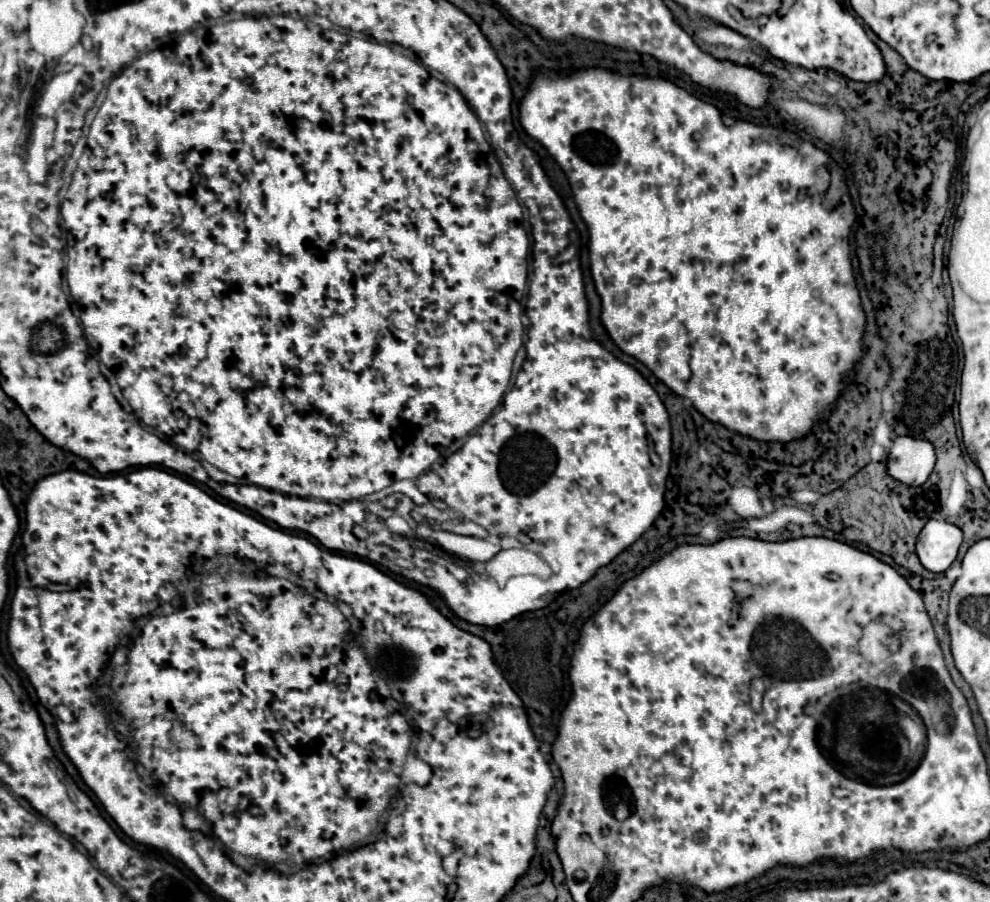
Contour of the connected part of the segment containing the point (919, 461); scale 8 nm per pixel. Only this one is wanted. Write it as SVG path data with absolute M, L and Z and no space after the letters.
M898 436L888 454L888 474L908 486L922 486L934 470L936 452L928 440Z

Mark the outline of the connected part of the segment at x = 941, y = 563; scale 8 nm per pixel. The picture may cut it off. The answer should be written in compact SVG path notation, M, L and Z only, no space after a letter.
M928 520L918 534L916 554L922 566L930 572L944 572L958 554L962 530L946 520Z

